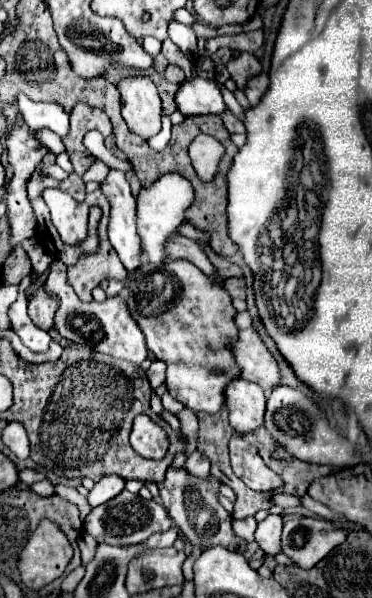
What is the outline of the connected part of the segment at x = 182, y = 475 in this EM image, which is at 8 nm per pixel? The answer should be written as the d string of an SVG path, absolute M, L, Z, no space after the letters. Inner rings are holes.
M170 468L166 472L166 480L158 484L160 488L160 498L168 514L172 516L174 524L184 532L184 536L198 548L198 546L224 546L228 550L240 552L246 556L252 568L260 568L264 564L264 550L256 542L246 542L238 538L232 530L232 516L222 508L218 502L218 492L220 492L220 482L214 476L208 476L206 480L190 476L184 468Z

